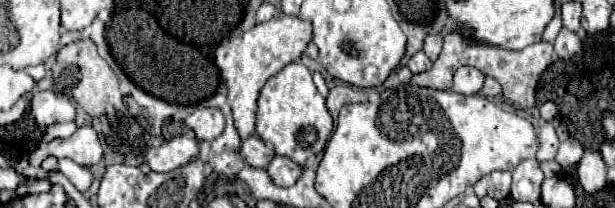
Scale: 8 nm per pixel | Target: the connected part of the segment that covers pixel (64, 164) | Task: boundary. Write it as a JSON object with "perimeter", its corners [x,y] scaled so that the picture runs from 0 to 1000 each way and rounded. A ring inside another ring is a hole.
{"perimeter":[[[101,760],[101,769],[94,769],[94,827],[98,837],[104,837],[130,923],[140,923],[143,904],[146,904],[146,885],[150,885],[150,865],[153,865],[153,846],[146,837],[146,817],[143,808],[137,808],[137,798],[127,798],[124,779],[117,779],[117,769],[107,769],[107,760]]]}

